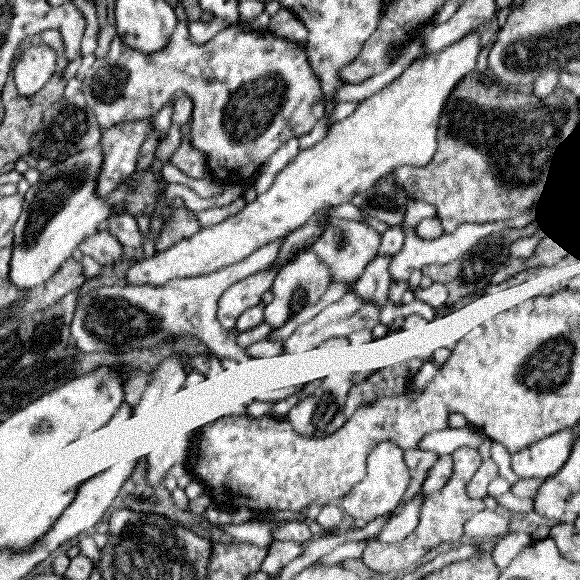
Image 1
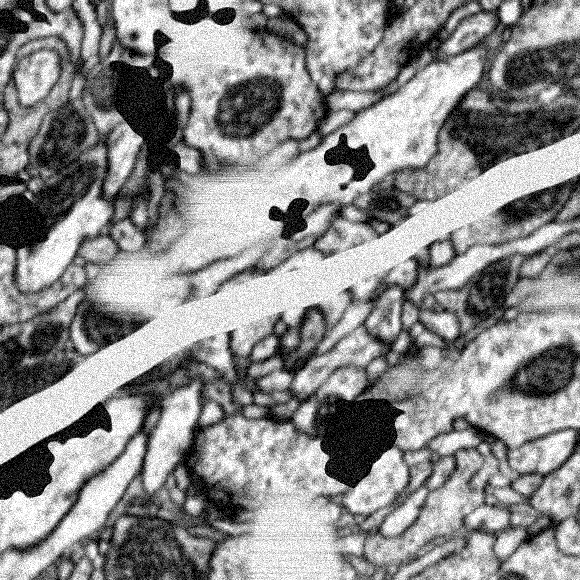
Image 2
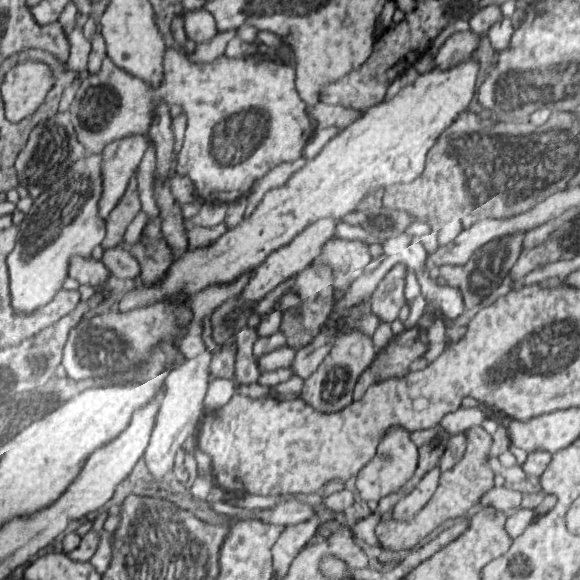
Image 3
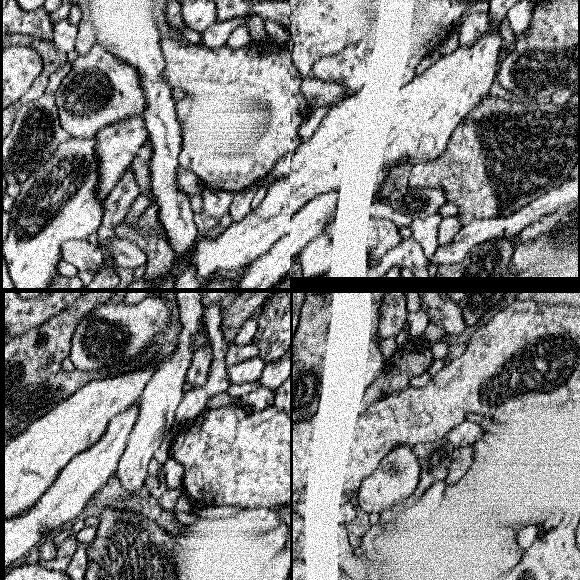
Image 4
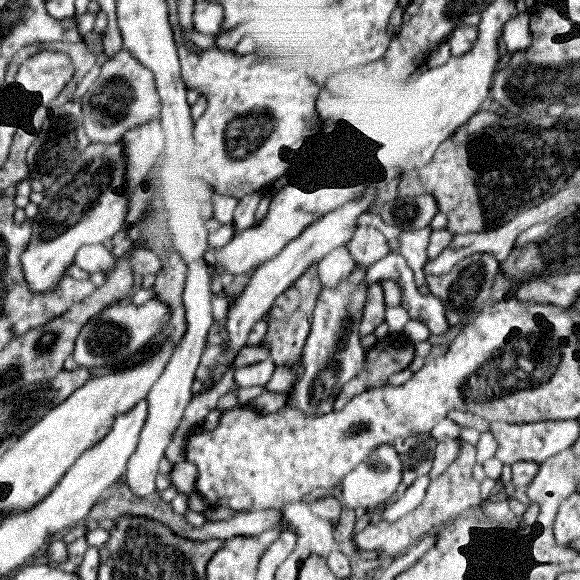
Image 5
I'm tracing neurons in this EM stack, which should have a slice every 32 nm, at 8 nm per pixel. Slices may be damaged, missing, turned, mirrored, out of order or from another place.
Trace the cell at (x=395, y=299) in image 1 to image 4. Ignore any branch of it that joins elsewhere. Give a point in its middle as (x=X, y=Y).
(x=414, y=299)

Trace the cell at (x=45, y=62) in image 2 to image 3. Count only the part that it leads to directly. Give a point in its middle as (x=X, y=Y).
(x=26, y=87)

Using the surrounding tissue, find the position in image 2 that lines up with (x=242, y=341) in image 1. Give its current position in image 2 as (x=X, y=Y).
(x=256, y=372)

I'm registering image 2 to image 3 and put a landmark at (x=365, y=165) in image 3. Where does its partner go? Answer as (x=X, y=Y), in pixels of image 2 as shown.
(x=377, y=149)

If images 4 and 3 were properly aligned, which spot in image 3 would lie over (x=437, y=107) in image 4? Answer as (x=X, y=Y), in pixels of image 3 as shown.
(x=411, y=127)

